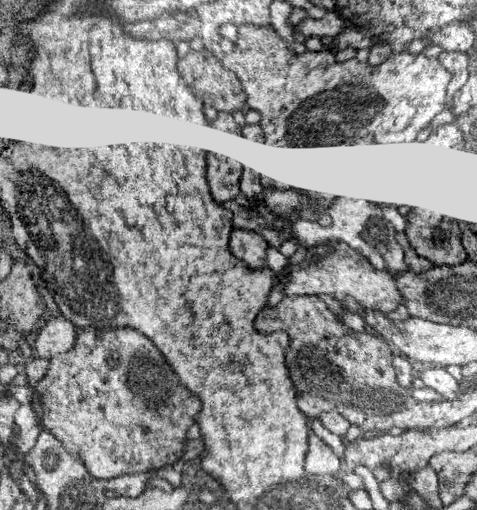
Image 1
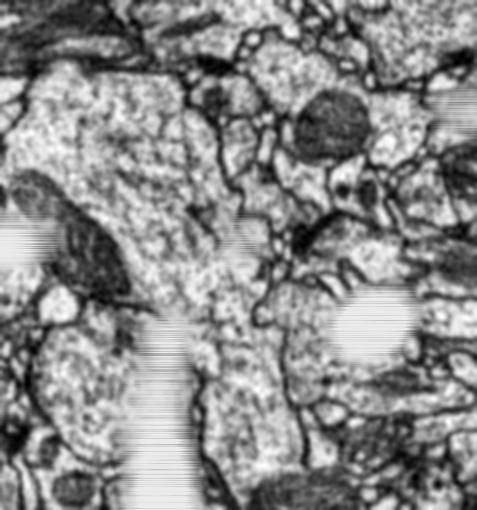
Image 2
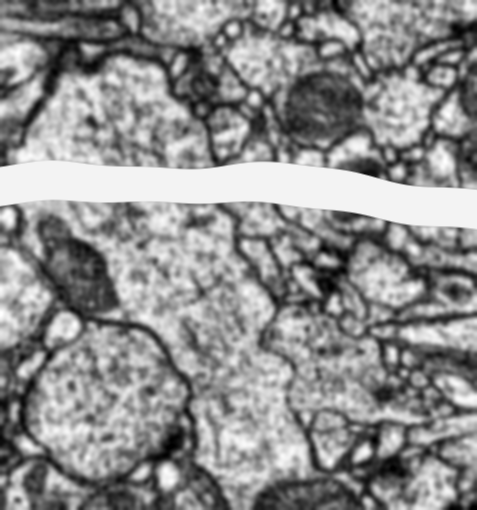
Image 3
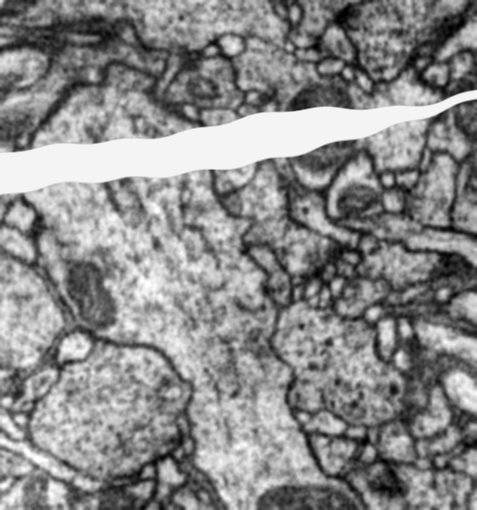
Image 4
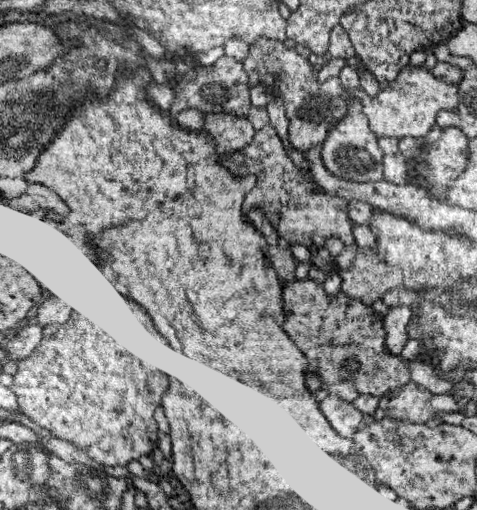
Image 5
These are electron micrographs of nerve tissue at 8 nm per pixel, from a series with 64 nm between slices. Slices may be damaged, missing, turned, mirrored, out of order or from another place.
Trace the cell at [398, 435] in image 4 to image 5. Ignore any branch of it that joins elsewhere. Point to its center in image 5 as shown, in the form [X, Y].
[407, 404]

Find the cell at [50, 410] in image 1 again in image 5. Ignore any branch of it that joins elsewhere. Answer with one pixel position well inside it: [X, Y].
[93, 384]

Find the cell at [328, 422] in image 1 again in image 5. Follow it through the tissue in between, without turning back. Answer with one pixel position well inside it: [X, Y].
[342, 389]

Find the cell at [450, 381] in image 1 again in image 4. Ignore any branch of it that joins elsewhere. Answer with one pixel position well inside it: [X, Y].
[461, 389]

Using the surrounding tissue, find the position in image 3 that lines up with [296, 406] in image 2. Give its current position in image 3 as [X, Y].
[300, 419]

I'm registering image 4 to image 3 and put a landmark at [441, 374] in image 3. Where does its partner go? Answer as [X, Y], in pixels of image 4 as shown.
[442, 358]

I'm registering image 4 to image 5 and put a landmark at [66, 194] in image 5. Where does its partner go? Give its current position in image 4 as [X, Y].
[69, 222]

